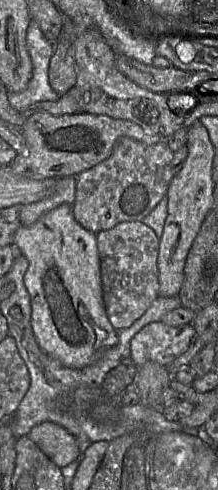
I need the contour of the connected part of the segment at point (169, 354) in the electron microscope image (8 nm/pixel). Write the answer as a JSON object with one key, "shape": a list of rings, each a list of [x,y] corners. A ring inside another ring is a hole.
{"shape":[[[162,321],[143,327],[131,340],[131,358],[137,367],[154,362],[167,367],[196,336],[192,324],[172,327]]]}

